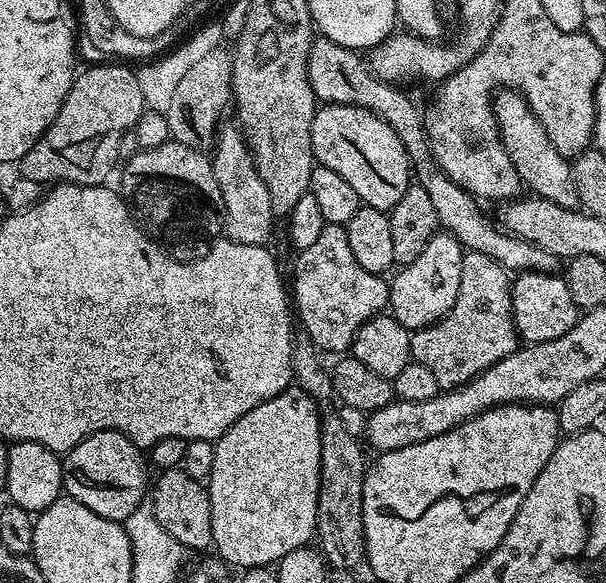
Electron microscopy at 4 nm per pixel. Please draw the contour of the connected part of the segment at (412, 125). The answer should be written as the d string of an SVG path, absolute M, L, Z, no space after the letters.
M315 36L310 54L308 55L308 79L312 83L312 91L315 98L319 102L327 105L355 105L356 107L364 107L374 113L380 114L388 124L396 131L396 135L400 135L400 143L404 143L406 153L410 157L410 168L412 170L413 180L420 186L424 187L424 191L428 191L429 197L432 198L432 208L436 210L439 226L463 245L465 250L469 252L486 255L495 259L496 262L504 266L509 273L519 272L538 272L551 273L555 272L560 265L560 259L551 252L544 251L543 248L536 247L528 240L522 240L514 234L508 233L501 229L495 222L494 224L478 209L479 204L469 193L464 192L459 185L452 183L448 179L448 175L434 161L434 156L430 154L430 139L426 135L426 122L424 120L423 110L414 106L414 101L399 86L389 85L387 81L382 81L375 75L373 69L365 60L362 61L357 52L352 49L346 49L340 43L333 42L324 36Z

